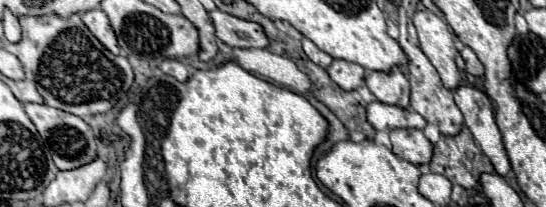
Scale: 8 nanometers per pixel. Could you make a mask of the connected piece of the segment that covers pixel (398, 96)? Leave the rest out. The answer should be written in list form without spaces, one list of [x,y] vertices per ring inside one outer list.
[[[395,68],[391,74],[369,70],[365,84],[379,102],[409,108],[409,80],[401,70]]]

